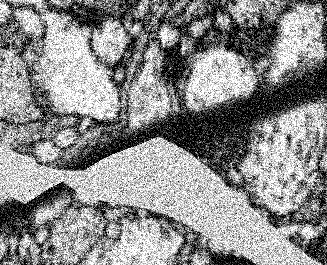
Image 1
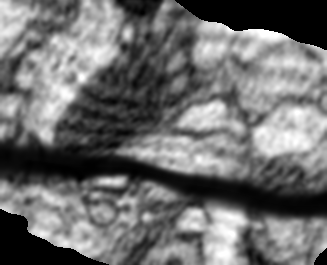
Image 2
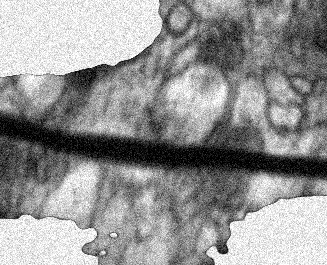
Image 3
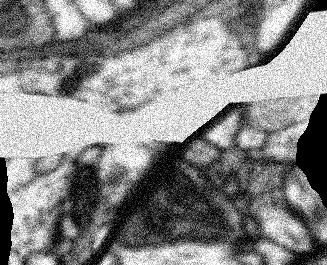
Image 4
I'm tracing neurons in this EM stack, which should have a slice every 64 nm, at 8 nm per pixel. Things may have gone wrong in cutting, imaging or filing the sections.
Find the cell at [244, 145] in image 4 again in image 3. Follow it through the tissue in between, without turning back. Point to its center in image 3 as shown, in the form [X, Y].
[144, 212]

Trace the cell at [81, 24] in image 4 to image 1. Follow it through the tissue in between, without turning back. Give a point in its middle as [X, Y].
[109, 39]

